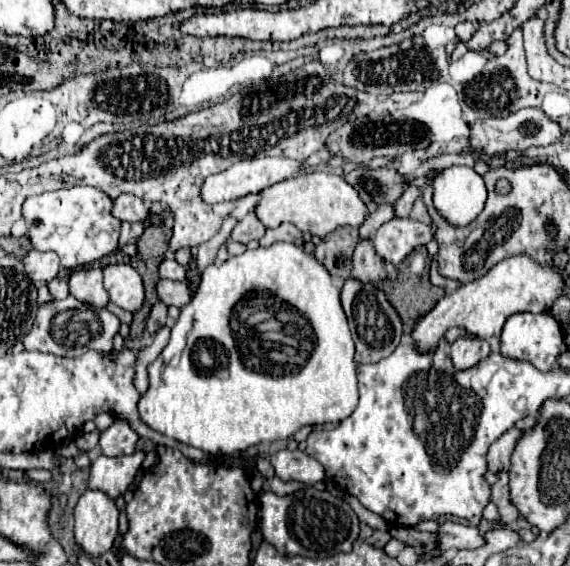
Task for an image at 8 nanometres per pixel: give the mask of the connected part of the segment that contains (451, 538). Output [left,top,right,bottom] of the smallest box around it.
[439,522,485,548]

